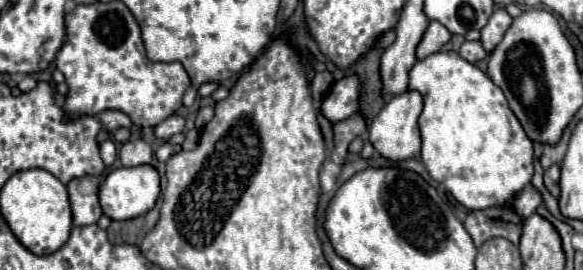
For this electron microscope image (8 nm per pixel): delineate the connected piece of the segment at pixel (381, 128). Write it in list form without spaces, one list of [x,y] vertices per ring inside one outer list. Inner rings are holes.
[[[406,90],[398,96],[392,96],[382,112],[372,120],[370,124],[370,142],[374,148],[388,160],[406,160],[406,158],[418,158],[420,156],[420,130],[418,130],[418,118],[422,112],[424,100],[416,90]]]

